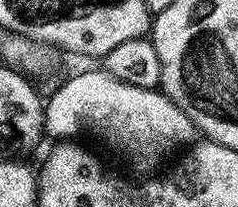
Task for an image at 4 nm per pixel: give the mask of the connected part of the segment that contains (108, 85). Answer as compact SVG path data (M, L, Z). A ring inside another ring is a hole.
M104 70L98 72L78 72L70 76L45 101L45 135L54 138L78 138L81 132L91 132L102 140L107 140L114 148L119 148L138 168L157 169L162 159L173 148L181 149L195 139L196 129L188 118L188 114L180 106L176 106L158 88L141 88L128 86L128 82L120 82L120 78L112 78Z

